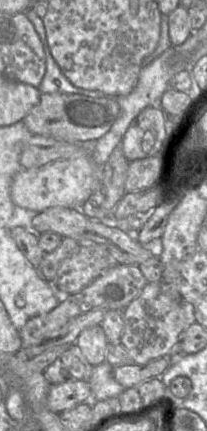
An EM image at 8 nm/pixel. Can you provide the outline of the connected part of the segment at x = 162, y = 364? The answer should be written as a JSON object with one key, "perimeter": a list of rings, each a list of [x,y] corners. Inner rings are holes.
{"perimeter":[[[163,356],[144,364],[113,366],[113,376],[119,384],[127,389],[148,379],[160,377],[170,365],[170,357]]]}

